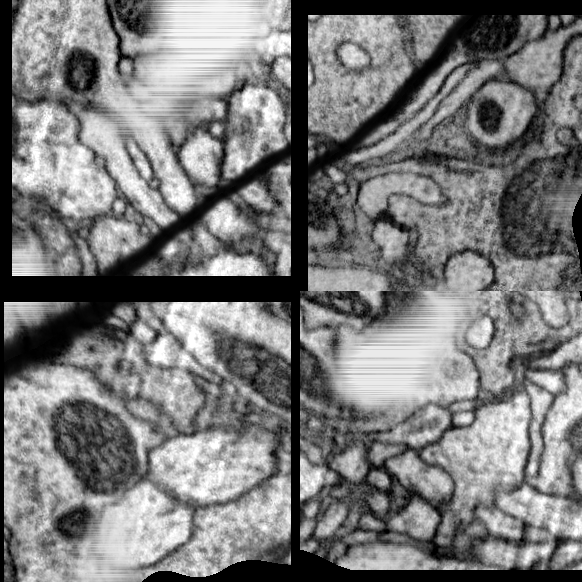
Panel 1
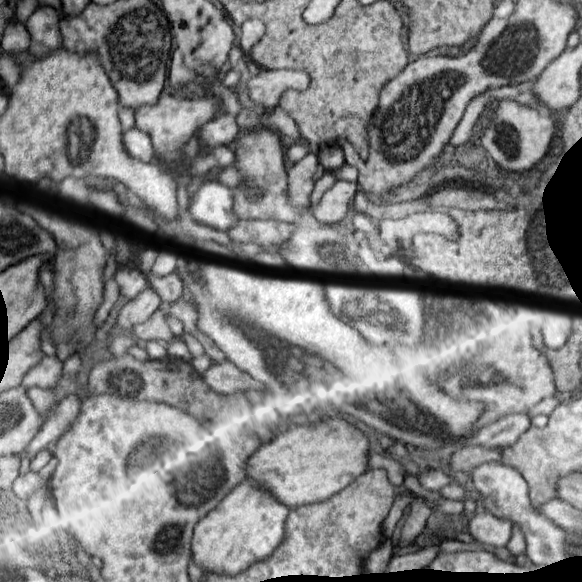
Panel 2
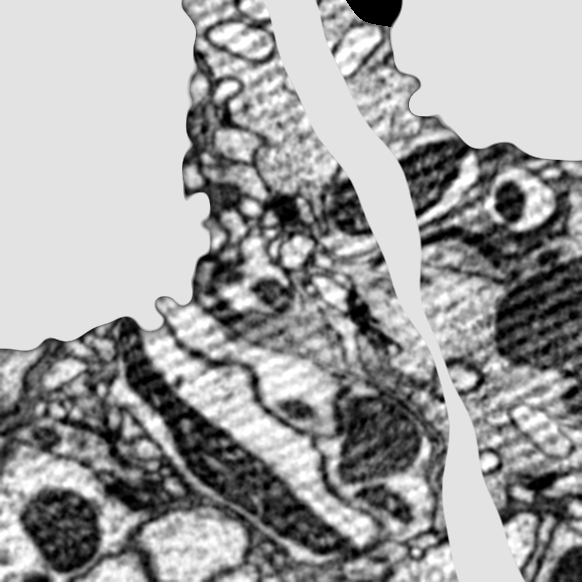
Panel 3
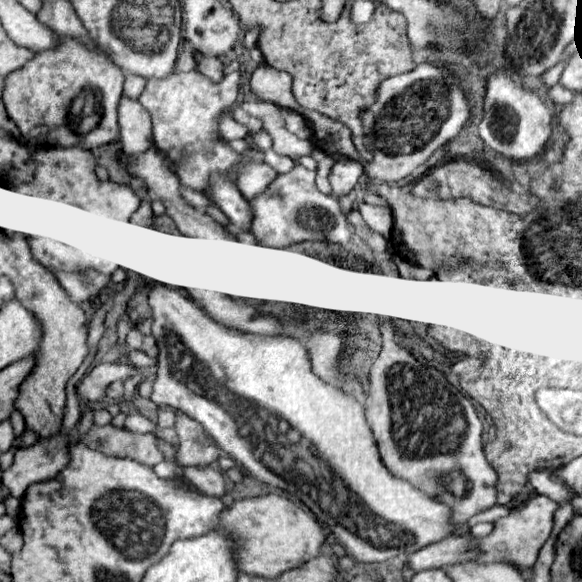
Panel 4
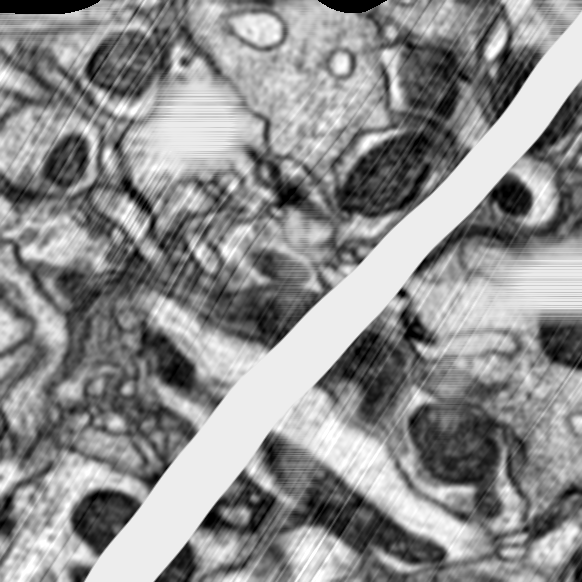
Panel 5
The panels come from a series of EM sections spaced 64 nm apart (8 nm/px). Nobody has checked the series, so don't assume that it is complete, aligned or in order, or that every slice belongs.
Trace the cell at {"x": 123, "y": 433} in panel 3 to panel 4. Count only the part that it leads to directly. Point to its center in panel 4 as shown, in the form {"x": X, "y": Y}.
{"x": 193, "y": 451}

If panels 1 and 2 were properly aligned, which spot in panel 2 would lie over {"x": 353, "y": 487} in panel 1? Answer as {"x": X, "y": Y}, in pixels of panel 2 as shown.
{"x": 427, "y": 500}

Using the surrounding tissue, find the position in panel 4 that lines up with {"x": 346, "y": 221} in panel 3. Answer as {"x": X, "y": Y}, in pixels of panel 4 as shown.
{"x": 390, "y": 142}

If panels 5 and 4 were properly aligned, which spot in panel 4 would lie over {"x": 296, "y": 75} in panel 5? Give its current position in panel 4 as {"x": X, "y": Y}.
{"x": 316, "y": 25}

